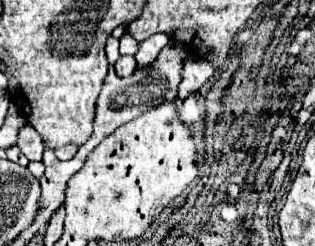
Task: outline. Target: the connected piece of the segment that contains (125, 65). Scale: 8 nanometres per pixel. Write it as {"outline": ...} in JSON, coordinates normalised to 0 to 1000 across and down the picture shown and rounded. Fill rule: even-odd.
{"outline":[[[397,224],[397,232],[384,232],[384,240],[371,248],[365,289],[371,289],[371,305],[378,305],[378,313],[416,313],[416,305],[422,305],[422,289],[429,289],[429,272],[435,272],[429,232]]]}

